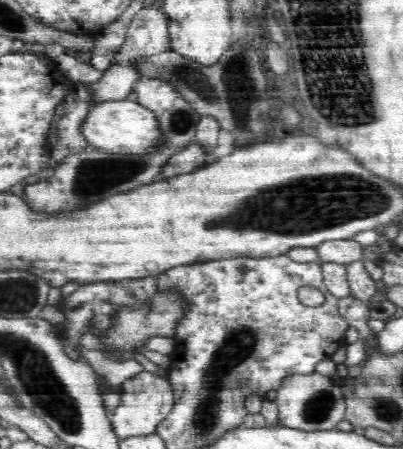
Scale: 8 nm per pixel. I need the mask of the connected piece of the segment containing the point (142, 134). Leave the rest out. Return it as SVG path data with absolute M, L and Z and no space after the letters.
M108 100L91 106L88 117L81 126L80 134L94 150L114 154L141 154L152 152L160 144L160 128L152 111L140 106L136 101Z

